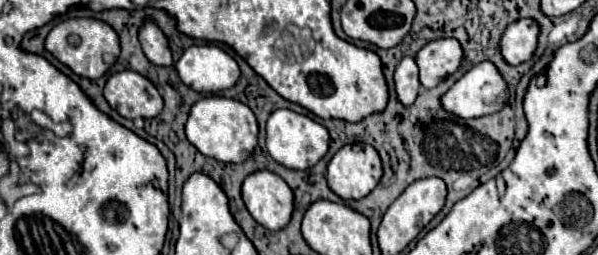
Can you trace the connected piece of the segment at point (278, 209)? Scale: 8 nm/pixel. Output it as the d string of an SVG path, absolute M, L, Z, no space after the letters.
M258 170L246 176L242 184L242 200L250 216L268 230L284 228L294 208L292 190L270 170Z

